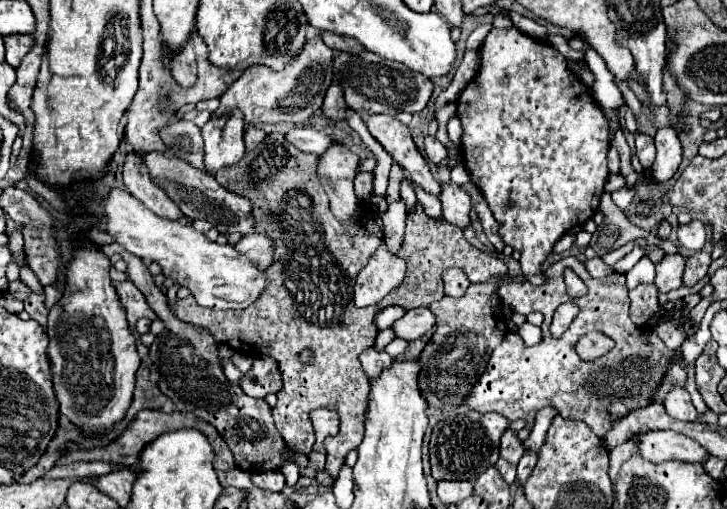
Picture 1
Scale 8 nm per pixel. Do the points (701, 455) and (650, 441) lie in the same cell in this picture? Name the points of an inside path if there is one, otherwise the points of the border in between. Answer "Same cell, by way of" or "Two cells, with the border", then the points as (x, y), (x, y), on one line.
Same cell, by way of (693, 455), (661, 442)

